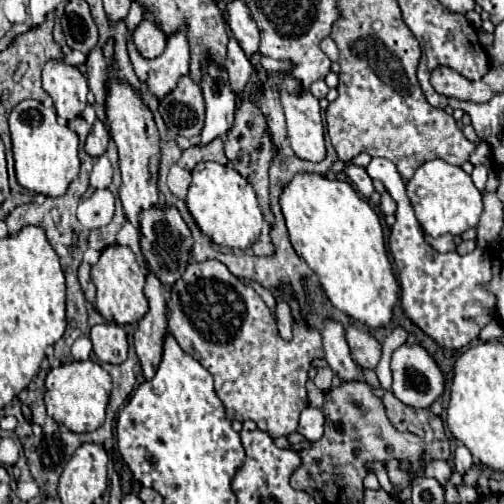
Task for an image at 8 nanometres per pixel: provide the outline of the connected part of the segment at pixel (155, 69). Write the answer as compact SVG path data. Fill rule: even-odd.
M181 26L177 32L173 32L167 38L167 46L159 58L153 58L153 60L143 58L131 40L127 48L129 48L129 58L133 62L135 74L139 76L139 80L149 84L151 92L157 98L163 98L165 94L169 94L177 86L179 76L189 74L191 56L189 56L185 26Z

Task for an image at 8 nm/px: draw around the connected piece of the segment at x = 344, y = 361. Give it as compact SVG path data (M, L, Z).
M325 322L323 334L323 348L325 348L325 360L335 372L335 376L341 382L353 382L361 380L359 368L355 366L355 360L351 358L347 340L343 338L343 326L337 322Z

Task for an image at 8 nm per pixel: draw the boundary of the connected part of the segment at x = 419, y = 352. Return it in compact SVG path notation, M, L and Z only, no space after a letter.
M419 344L413 346L399 346L391 356L391 372L393 372L393 394L397 400L401 400L407 406L413 408L429 408L445 390L445 380L439 370L439 366L433 362L433 358L423 350Z

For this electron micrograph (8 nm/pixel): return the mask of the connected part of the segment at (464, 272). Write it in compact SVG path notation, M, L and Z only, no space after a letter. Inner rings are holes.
M373 158L367 166L367 174L385 184L385 190L393 196L397 205L389 248L399 272L403 314L443 348L459 350L471 344L479 338L481 328L495 318L495 296L487 290L487 282L491 282L491 260L487 250L475 248L471 254L463 256L457 252L441 254L433 250L425 242L425 232L413 214L405 182L399 176L397 166L387 158Z

